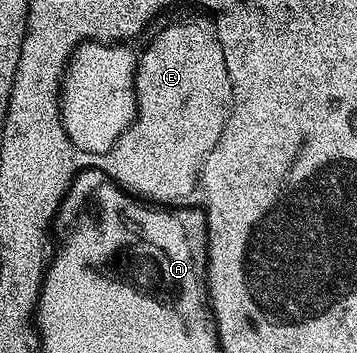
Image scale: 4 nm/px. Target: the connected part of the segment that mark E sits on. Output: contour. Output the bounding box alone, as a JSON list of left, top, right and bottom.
[89,21,231,203]

